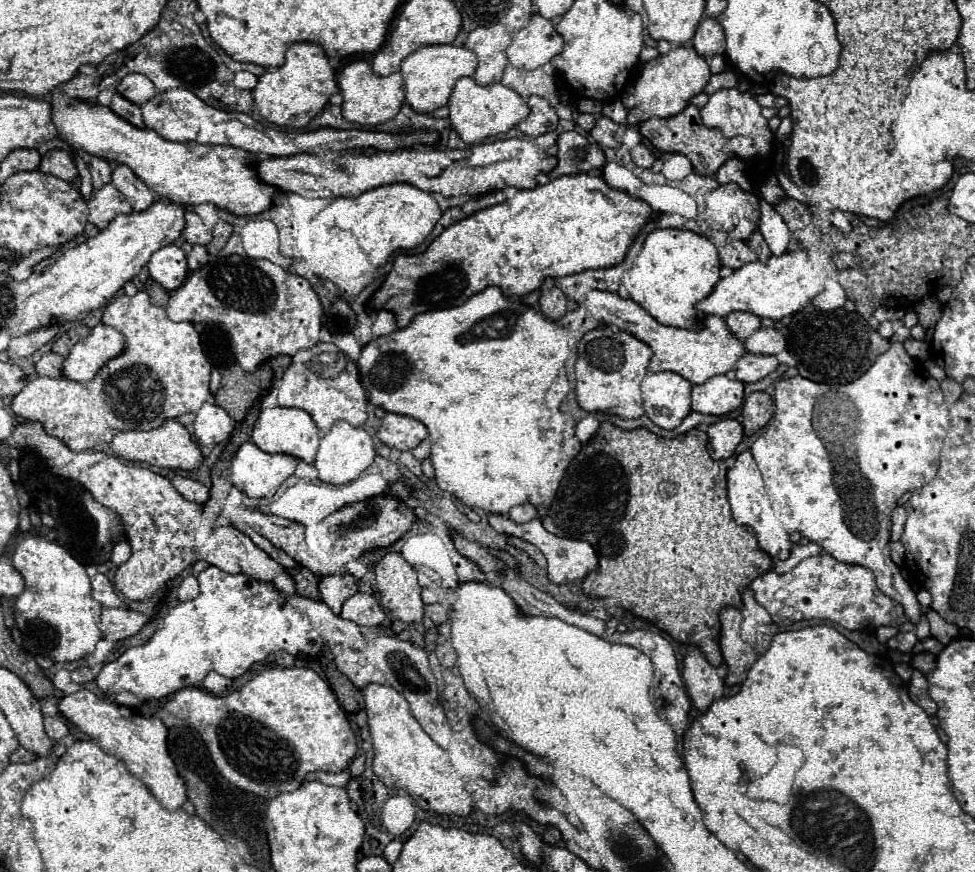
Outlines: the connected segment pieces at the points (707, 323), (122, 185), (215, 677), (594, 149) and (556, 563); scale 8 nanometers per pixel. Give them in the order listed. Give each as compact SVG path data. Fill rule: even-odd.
M590 290L586 294L584 304L596 320L614 324L616 328L630 332L632 336L636 336L638 340L646 342L652 348L654 356L648 366L650 372L670 370L670 372L676 372L676 374L688 378L692 384L704 384L708 378L712 378L716 374L728 374L730 370L734 370L738 358L746 354L742 340L738 340L728 330L724 318L720 318L720 316L704 316L700 330L686 330L686 328L674 328L674 326L660 324L640 304L636 304L634 300L626 300L626 298L618 296L616 292Z
M116 164L112 172L112 184L128 198L136 212L146 210L154 202L154 196L148 186L126 164Z
M210 672L210 674L204 678L202 684L204 684L204 688L206 688L208 692L212 692L212 694L222 694L222 692L226 692L226 690L230 688L232 680L220 676L218 672Z
M564 132L558 138L558 166L548 176L558 178L562 174L598 172L604 164L604 150L596 142L588 142L578 132Z
M490 514L488 516L490 520L490 526L502 534L510 534L510 536L522 536L526 540L530 540L532 544L536 544L540 548L540 552L546 556L548 560L548 578L554 582L554 584L564 584L564 582L573 582L576 580L582 580L590 570L594 570L598 566L598 558L596 558L596 552L594 548L580 540L580 538L562 538L550 534L548 530L544 530L544 526L539 518L532 519L532 522L526 522L526 524L516 524L512 522L508 516L502 516L502 514Z

